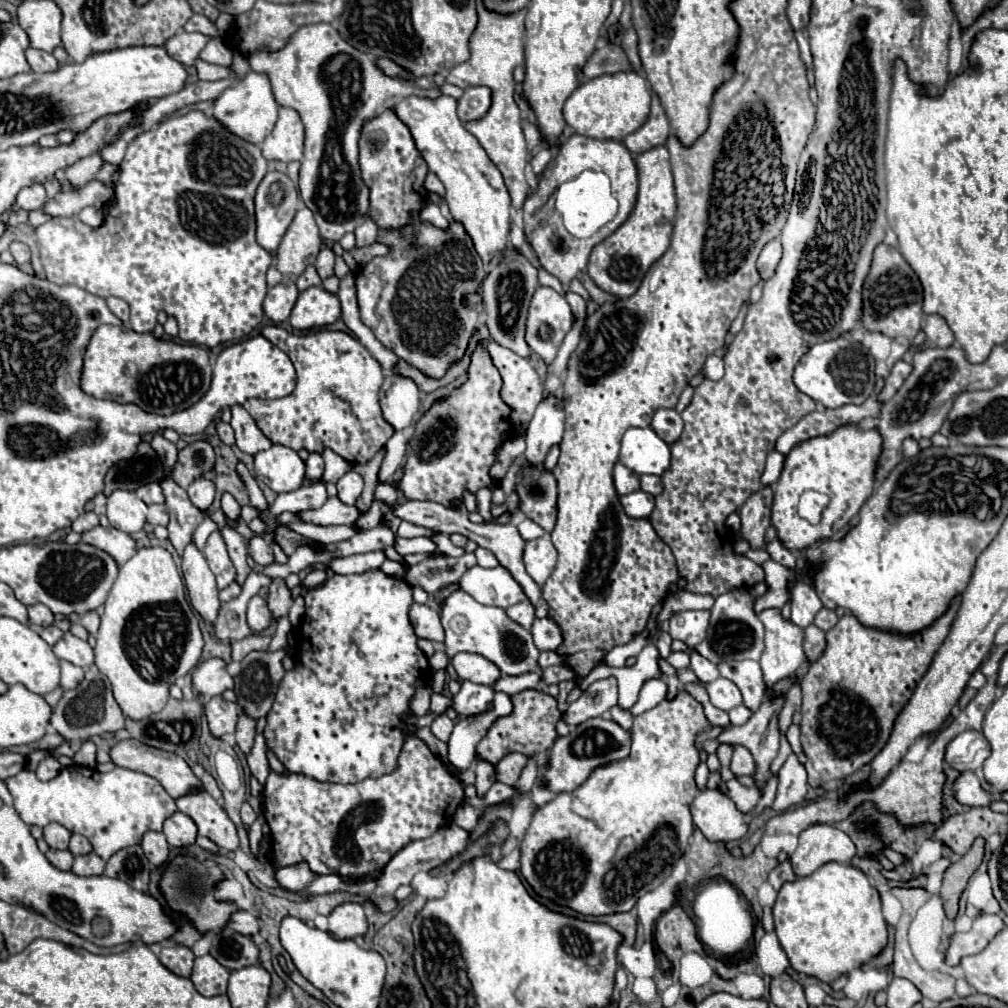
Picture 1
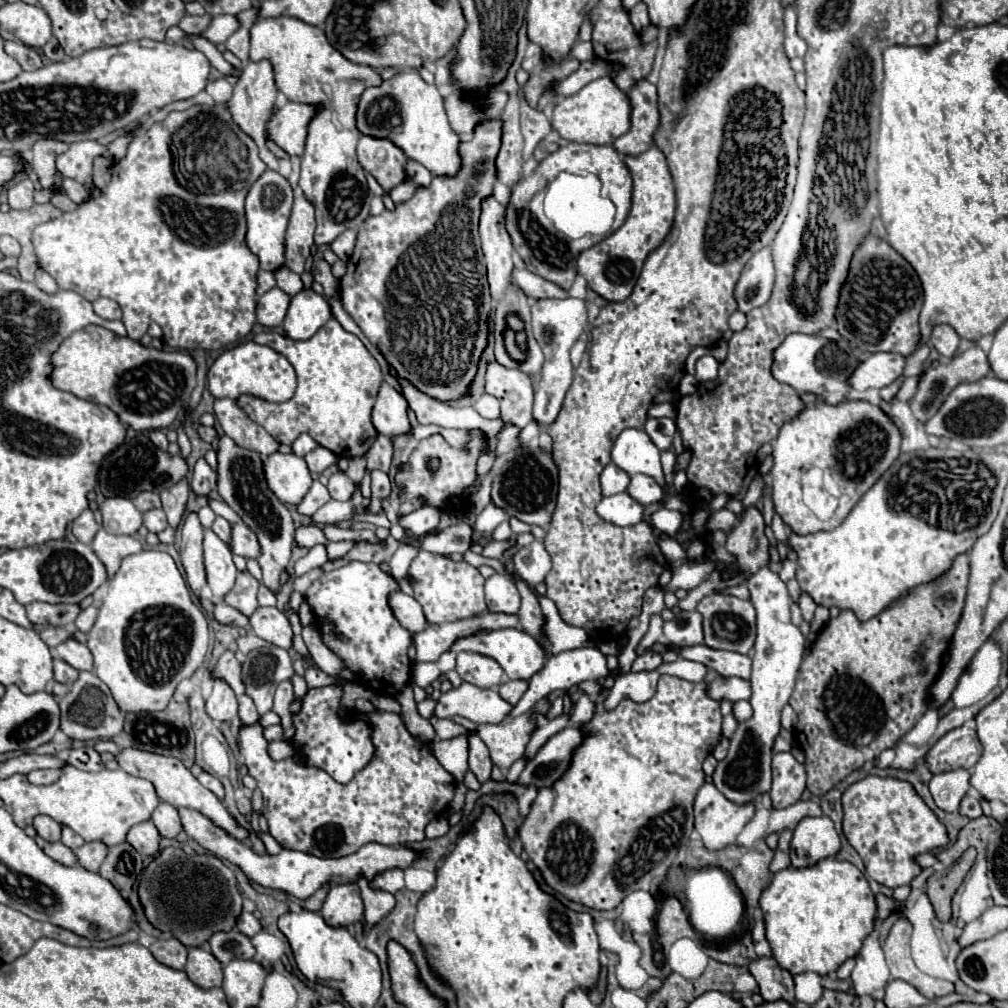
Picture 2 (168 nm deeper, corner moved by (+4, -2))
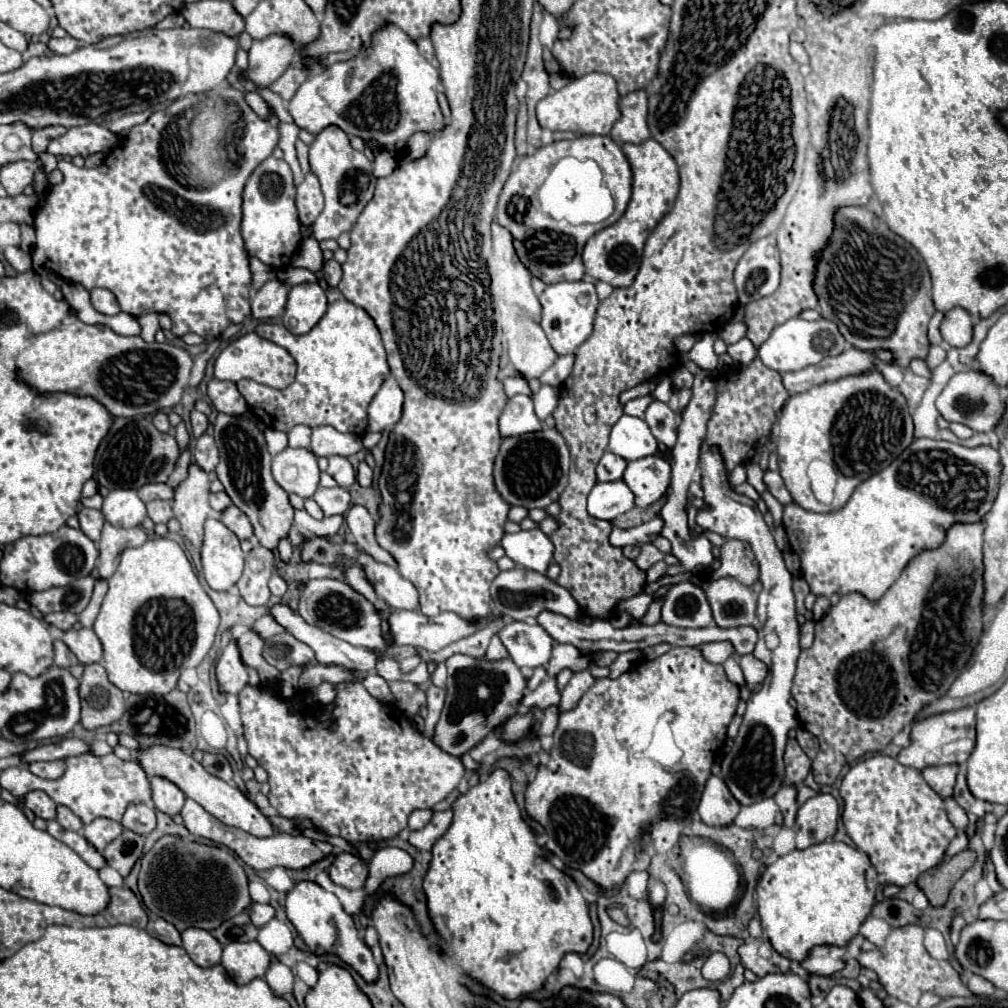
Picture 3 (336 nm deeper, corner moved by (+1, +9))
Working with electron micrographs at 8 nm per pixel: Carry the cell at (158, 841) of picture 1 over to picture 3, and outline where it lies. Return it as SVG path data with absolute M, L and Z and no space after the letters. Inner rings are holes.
M131 805L125 811L121 825L137 835L147 837L157 825L157 811L151 805Z

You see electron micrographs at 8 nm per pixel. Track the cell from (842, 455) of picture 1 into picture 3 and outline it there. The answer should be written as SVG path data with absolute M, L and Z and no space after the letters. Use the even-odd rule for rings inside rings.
M879 371L865 375L849 375L833 383L817 385L805 393L791 395L779 415L777 455L779 473L793 501L813 513L829 513L841 509L849 495L869 475L885 469L913 441L913 421L905 397L891 387ZM813 459L835 461L837 489L831 505L819 503L809 487L807 465Z

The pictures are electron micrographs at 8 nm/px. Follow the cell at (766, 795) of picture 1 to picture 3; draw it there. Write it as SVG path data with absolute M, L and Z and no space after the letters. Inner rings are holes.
M711 775L699 801L699 815L703 823L711 827L727 827L735 821L739 811L741 805L737 803L737 799L733 799L733 795L729 795L725 781L717 775Z

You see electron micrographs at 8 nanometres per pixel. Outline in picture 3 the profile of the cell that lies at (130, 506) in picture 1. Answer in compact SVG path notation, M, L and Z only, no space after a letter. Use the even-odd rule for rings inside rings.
M113 489L103 501L101 513L115 527L137 527L147 515L145 503L133 489Z

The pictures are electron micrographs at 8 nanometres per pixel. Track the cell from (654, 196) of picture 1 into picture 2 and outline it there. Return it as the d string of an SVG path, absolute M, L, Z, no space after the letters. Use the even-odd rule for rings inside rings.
M656 146L638 156L626 156L624 162L634 180L632 210L626 222L614 234L604 238L600 244L584 250L578 258L578 274L582 274L588 286L608 302L622 302L632 294L646 256L650 254L650 250L658 248L662 244L662 238L666 238L666 234L670 232L676 208L672 176L664 154Z

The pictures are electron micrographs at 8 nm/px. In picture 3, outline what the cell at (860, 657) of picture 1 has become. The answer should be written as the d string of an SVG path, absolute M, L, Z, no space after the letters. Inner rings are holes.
M969 523L969 525L953 525L947 531L947 539L939 549L933 551L923 551L921 555L917 555L899 575L899 579L889 587L889 591L879 599L879 601L869 601L859 593L847 593L841 597L841 601L837 605L833 605L829 609L829 613L817 621L815 627L815 643L809 649L803 649L799 655L799 663L797 663L797 673L793 679L793 687L791 687L791 695L797 701L797 715L799 715L799 725L803 729L807 729L809 733L813 733L819 739L819 753L813 759L813 777L819 785L833 785L833 781L839 777L841 769L845 763L851 763L855 759L861 759L867 753L879 753L887 743L891 743L891 739L903 731L903 727L911 725L913 719L917 717L917 713L929 705L931 701L943 697L947 693L947 689L951 687L951 683L957 679L957 675L963 671L965 663L971 659L973 649L977 647L979 639L981 639L981 599L983 599L983 561L981 561L981 545L983 545L983 523Z

